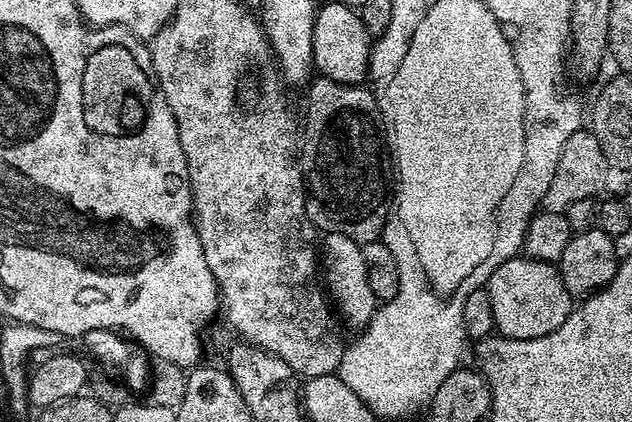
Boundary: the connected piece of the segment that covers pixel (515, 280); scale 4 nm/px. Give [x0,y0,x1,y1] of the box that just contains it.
[486,259,574,339]

